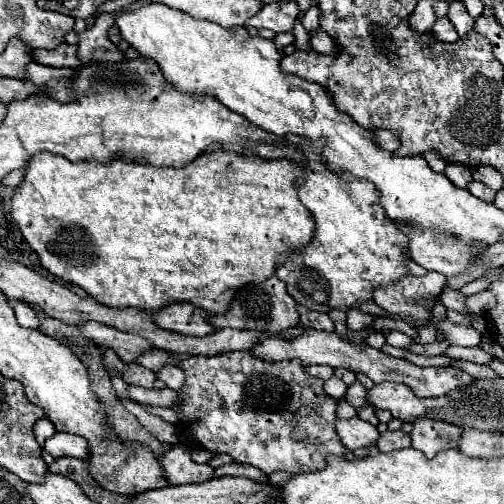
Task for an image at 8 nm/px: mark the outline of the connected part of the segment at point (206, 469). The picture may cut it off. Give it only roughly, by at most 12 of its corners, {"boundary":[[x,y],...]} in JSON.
{"boundary":[[174,446],[162,456],[168,484],[214,478],[214,468],[196,464],[190,450]]}

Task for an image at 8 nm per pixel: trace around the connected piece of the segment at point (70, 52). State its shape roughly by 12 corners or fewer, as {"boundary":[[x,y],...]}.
{"boundary":[[76,46],[34,50],[32,60],[54,68],[78,68]]}

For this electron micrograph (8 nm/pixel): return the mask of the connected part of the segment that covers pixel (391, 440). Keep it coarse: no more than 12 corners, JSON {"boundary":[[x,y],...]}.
{"boundary":[[402,430],[380,434],[376,448],[392,452],[410,446],[410,436]]}

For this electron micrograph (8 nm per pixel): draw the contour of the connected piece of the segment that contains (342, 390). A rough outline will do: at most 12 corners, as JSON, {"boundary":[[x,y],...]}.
{"boundary":[[332,376],[324,382],[324,392],[334,400],[346,396],[346,386]]}

